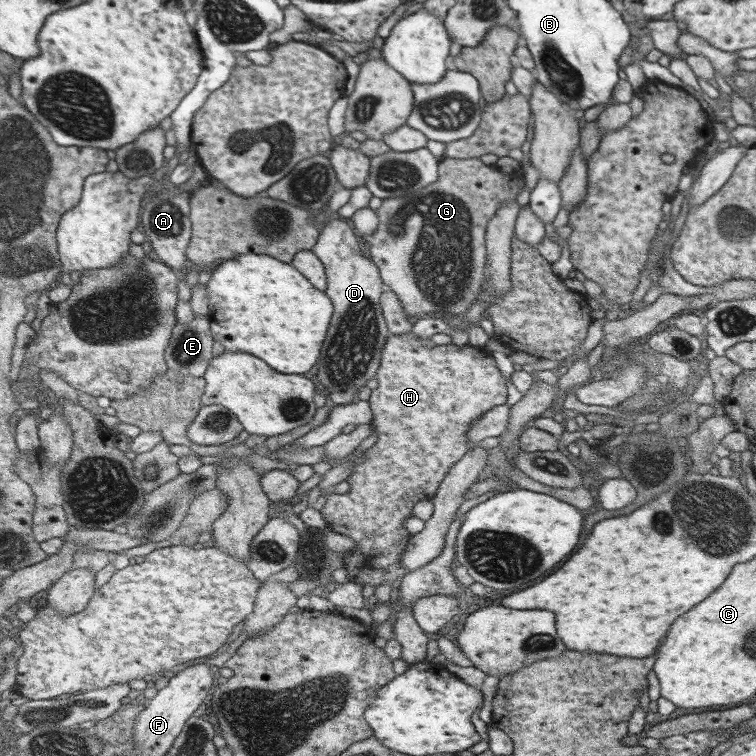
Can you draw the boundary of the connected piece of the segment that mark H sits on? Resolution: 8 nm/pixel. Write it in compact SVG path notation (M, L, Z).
M407 332L401 335L389 335L385 342L384 350L380 354L380 368L376 374L377 387L370 390L368 403L372 412L372 420L369 422L376 433L376 442L367 448L361 462L352 468L346 478L350 489L347 493L336 494L332 491L325 493L325 504L319 510L327 528L337 532L341 536L349 536L355 542L354 555L359 555L357 562L351 562L358 569L357 576L353 576L349 570L349 562L344 562L349 581L361 582L357 584L381 584L389 586L392 610L389 618L395 618L392 625L392 638L397 639L401 645L399 658L405 663L422 662L425 657L425 646L429 638L425 635L412 614L411 603L404 604L399 595L400 581L405 573L404 565L401 565L403 553L407 550L409 537L411 536L403 521L412 516L412 508L418 500L429 499L436 494L437 486L444 480L447 470L452 469L451 464L456 465L461 457L471 452L472 445L466 437L466 430L471 428L471 421L479 418L484 412L494 406L504 406L509 402L509 382L505 380L505 374L497 369L497 362L493 361L493 354L482 347L474 347L469 344L457 346L453 343L435 345L429 338L419 338Z

